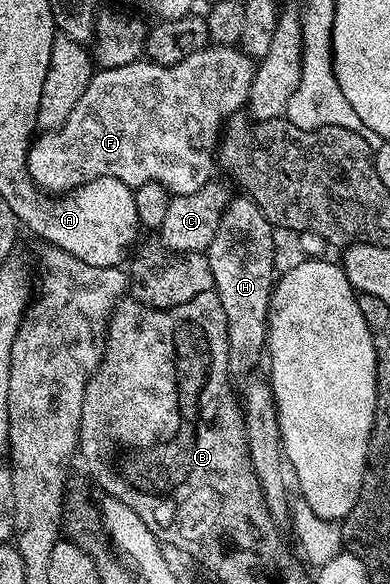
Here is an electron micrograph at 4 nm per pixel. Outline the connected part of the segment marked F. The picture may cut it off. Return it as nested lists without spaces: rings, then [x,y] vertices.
[[[211,43],[204,50],[200,50],[196,54],[192,54],[175,64],[155,64],[151,59],[143,58],[132,62],[128,66],[116,66],[115,68],[104,68],[95,71],[94,76],[90,79],[88,86],[84,90],[84,94],[80,94],[80,102],[76,102],[76,106],[72,106],[66,123],[59,126],[59,128],[43,131],[41,133],[42,137],[39,135],[31,143],[30,153],[26,159],[28,174],[34,179],[35,184],[47,194],[69,194],[82,184],[92,182],[101,176],[120,178],[120,182],[124,182],[132,189],[144,186],[154,180],[157,184],[163,184],[167,192],[175,196],[192,194],[193,191],[200,190],[215,179],[214,151],[218,148],[218,135],[223,135],[226,119],[230,115],[239,115],[247,107],[255,69],[255,61],[241,47],[233,44]]]

